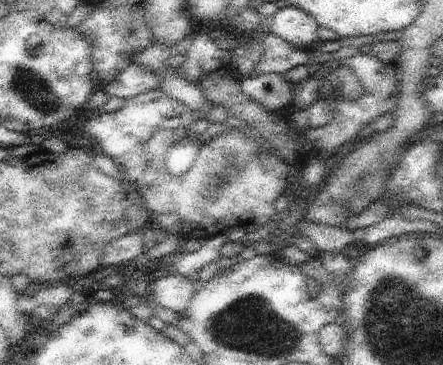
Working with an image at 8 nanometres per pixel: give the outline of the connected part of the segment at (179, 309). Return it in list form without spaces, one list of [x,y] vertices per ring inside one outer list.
[[[179,273],[159,277],[150,287],[154,303],[180,314],[188,309],[196,293],[194,283]]]

